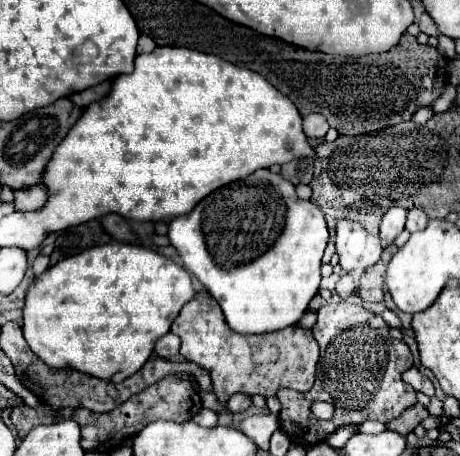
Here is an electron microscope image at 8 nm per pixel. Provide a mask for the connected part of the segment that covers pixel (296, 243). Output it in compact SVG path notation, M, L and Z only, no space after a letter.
M263 168L263 170L257 170L251 176L247 176L245 178L245 186L243 186L243 180L237 182L237 184L223 186L223 188L215 190L213 194L209 194L207 198L203 198L189 214L183 214L183 216L173 218L173 222L169 224L167 236L169 236L171 244L179 250L179 256L183 260L183 266L191 274L195 274L199 278L199 282L219 302L219 306L221 306L221 310L225 314L225 320L231 326L231 330L235 330L239 334L265 334L265 332L275 332L275 330L281 330L281 328L287 328L287 326L297 324L299 318L303 316L303 312L307 310L311 298L319 290L319 282L321 282L321 272L319 272L319 268L321 268L321 256L323 256L323 250L327 246L329 232L327 232L327 224L325 224L323 212L311 200L299 200L299 196L295 194L295 186L289 180L285 180L281 174L273 174L273 172L269 172L269 170Z

